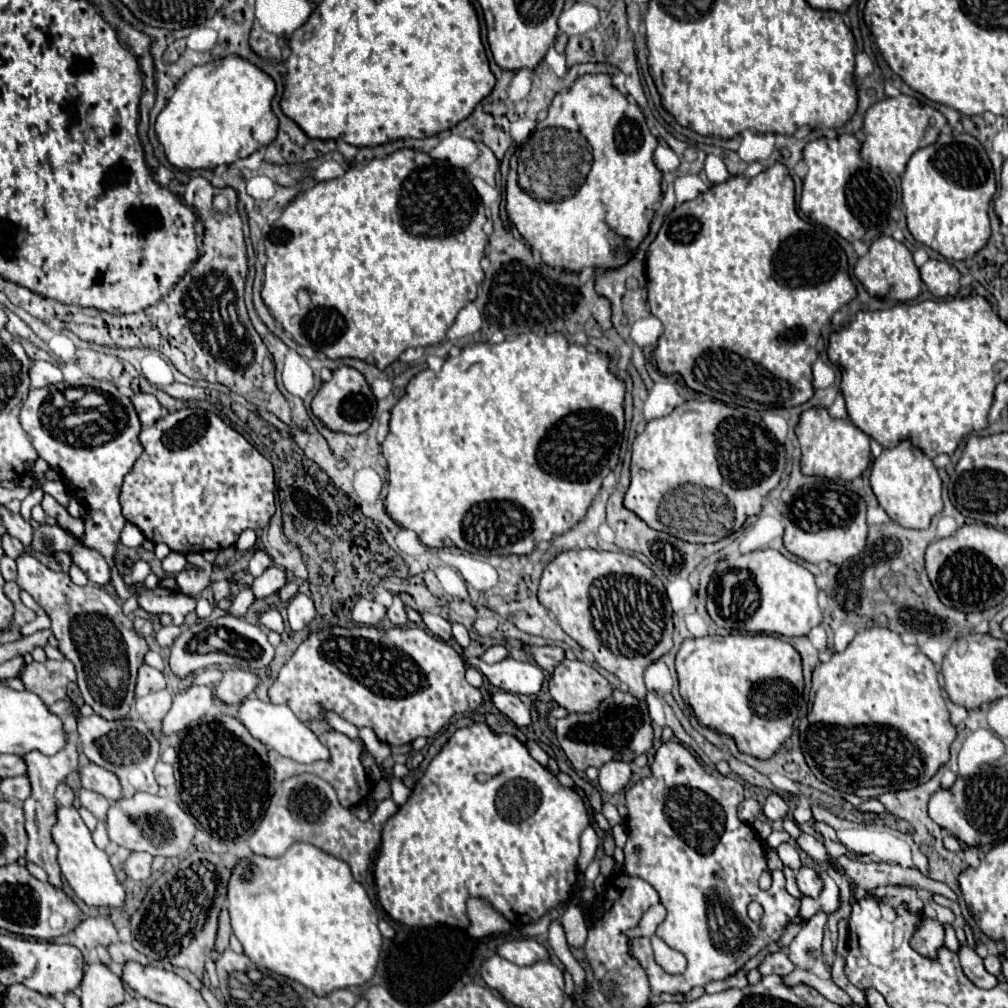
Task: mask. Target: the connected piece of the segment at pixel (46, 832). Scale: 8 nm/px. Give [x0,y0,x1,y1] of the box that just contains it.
[24,716,78,888]

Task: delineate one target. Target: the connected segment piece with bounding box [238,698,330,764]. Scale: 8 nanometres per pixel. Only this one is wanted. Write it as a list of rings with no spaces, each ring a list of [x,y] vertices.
[[[248,698],[244,700],[244,704],[238,708],[238,718],[240,722],[248,728],[248,732],[260,740],[262,744],[266,744],[268,748],[280,752],[282,756],[288,756],[300,764],[312,764],[318,760],[330,760],[330,752],[328,748],[318,740],[318,736],[304,724],[300,722],[294,712],[284,706],[284,704],[272,704],[272,702],[262,702],[258,698]]]

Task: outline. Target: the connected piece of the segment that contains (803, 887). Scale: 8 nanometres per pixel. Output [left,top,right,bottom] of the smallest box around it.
[796,866,822,898]

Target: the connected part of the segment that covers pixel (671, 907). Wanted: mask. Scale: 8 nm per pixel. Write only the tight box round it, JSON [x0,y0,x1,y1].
[624,740,800,994]

